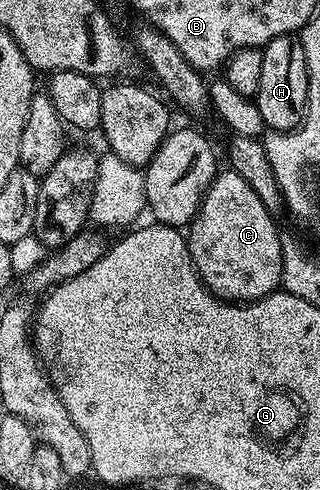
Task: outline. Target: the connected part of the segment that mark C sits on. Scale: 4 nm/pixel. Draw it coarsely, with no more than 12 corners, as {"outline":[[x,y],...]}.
{"outline":[[217,171],[186,228],[200,280],[221,300],[281,287],[273,213]]}

